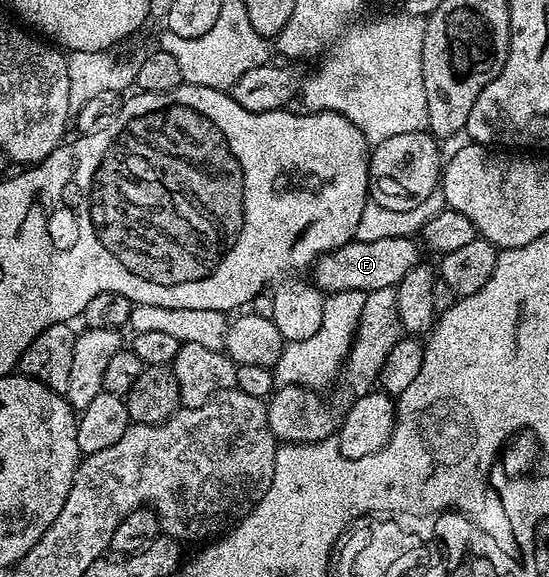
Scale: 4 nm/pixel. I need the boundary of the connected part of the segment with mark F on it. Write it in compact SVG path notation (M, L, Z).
M412 236L372 240L361 242L352 240L335 251L325 253L317 258L311 266L312 284L321 290L322 294L338 293L339 291L379 291L379 287L396 287L422 260L422 250L417 250L418 242Z

